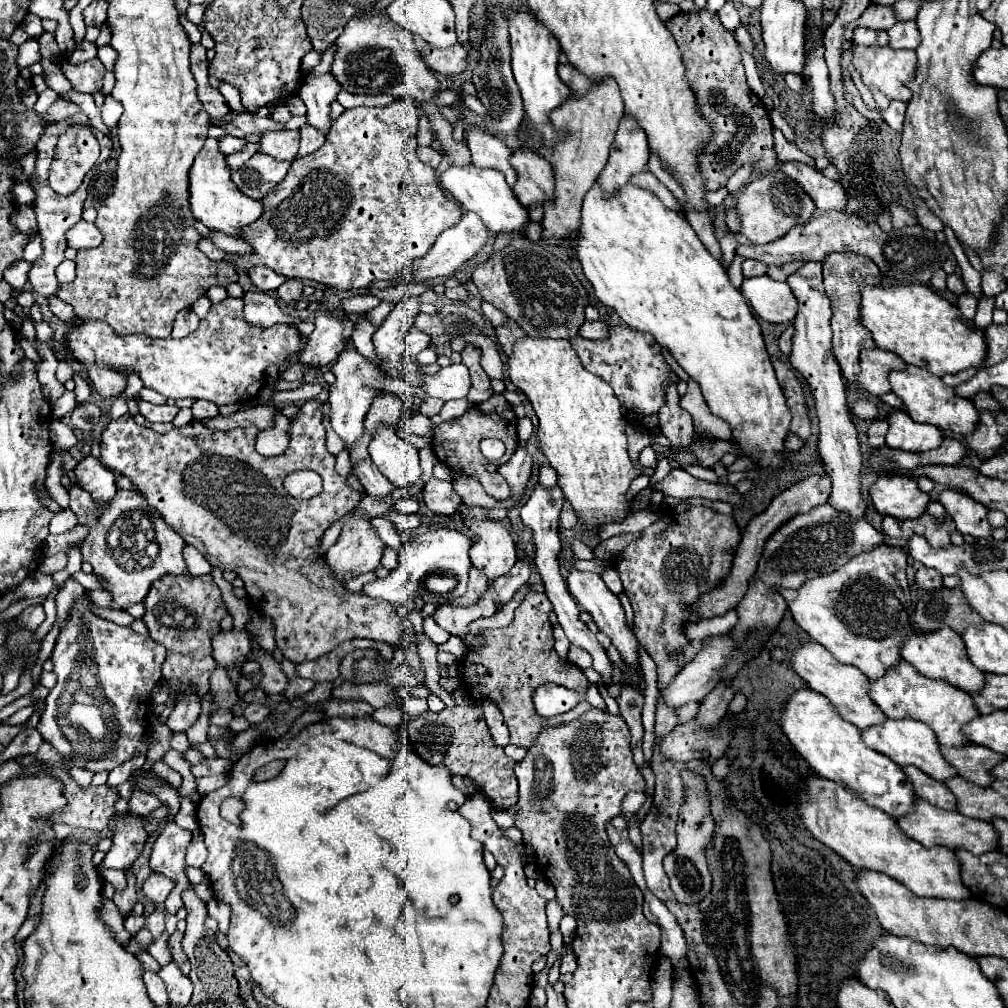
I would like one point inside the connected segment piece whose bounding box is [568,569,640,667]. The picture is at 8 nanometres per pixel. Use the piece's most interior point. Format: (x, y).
(588, 589)

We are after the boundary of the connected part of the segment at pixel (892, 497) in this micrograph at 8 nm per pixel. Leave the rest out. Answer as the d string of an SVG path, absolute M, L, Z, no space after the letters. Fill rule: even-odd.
M882 475L870 487L870 499L880 515L896 519L916 519L930 503L930 497L918 489L918 483L912 477L902 475Z

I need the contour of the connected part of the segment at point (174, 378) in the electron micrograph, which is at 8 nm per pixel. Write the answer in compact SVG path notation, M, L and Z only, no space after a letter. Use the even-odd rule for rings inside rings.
M226 297L220 303L214 303L208 311L208 315L200 321L198 329L186 335L184 339L152 339L148 335L116 335L112 327L104 321L84 321L76 317L74 325L66 333L66 351L72 359L84 363L86 369L90 369L94 363L118 369L122 373L138 373L142 379L142 385L148 389L154 389L162 393L166 399L180 399L180 397L192 397L192 399L208 399L216 405L226 403L238 403L242 399L256 399L258 391L266 385L266 369L270 365L284 363L290 355L296 355L304 341L298 337L298 331L290 325L274 325L270 329L252 327L242 319L242 299Z

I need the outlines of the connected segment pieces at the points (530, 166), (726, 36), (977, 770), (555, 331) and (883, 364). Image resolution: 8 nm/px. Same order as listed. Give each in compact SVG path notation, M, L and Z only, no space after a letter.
M520 147L512 153L510 161L518 177L512 191L524 207L544 203L552 197L554 173L552 165L544 157L540 157L534 149Z
M708 9L678 13L666 21L666 27L682 51L688 81L692 83L700 103L698 107L714 129L712 143L706 145L702 155L698 155L700 169L706 177L706 187L710 191L724 187L744 163L754 163L754 177L772 171L776 167L772 123L764 103L750 91L746 83L742 55L734 33L724 29L718 15L710 13Z
M966 745L966 747L958 747L958 749L948 749L948 747L940 747L942 749L942 755L946 761L950 761L950 765L956 767L956 771L984 787L984 785L992 785L994 777L992 773L988 773L988 769L992 769L992 765L996 765L996 761L1000 761L1000 755L1002 753L994 753L992 749L986 749L986 747L980 747L980 745Z
M510 233L510 239L510 247L502 249L500 253L494 253L488 263L480 265L472 275L472 281L478 287L482 299L504 311L506 317L512 317L512 321L516 321L530 337L576 337L578 329L586 321L584 309L590 305L590 299L586 289L578 281L578 277L582 277L582 271L574 247L556 247L554 253L560 257L558 259L548 247L540 243L530 243L520 233Z
M864 349L860 351L860 367L862 373L858 377L860 385L872 395L884 395L890 391L888 373L906 369L906 363L900 361L890 351L884 349Z

